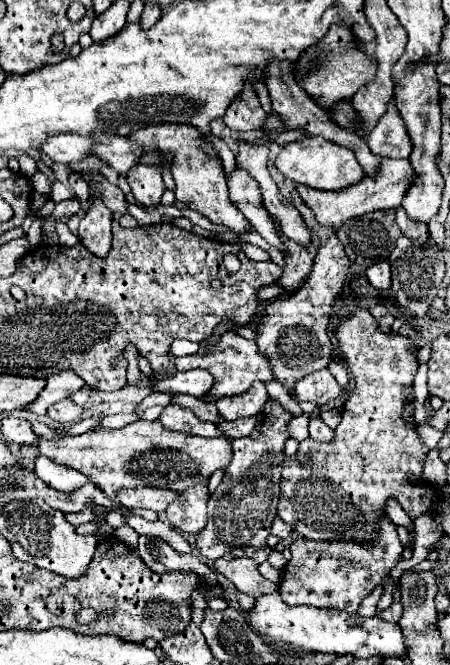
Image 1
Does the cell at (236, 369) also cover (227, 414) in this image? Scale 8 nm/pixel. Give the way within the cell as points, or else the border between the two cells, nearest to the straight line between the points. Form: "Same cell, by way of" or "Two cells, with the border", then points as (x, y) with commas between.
Two cells, with the border (215, 402), (219, 399), (223, 399), (224, 396), (235, 396), (238, 394), (243, 394), (244, 392), (247, 392), (256, 382), (264, 383)

